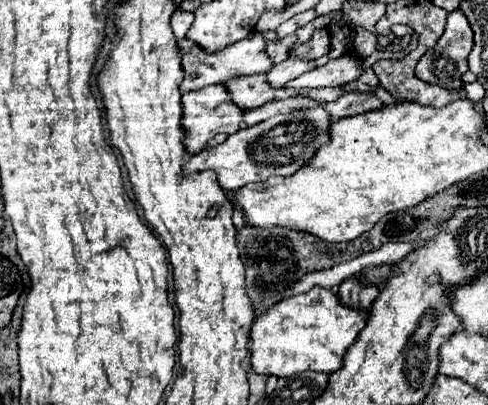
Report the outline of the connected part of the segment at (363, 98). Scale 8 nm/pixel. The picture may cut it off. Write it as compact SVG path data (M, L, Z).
M344 93L342 99L332 101L322 105L326 111L330 111L332 121L342 119L342 117L350 117L350 115L360 115L372 109L380 109L382 101L374 95L374 93Z

